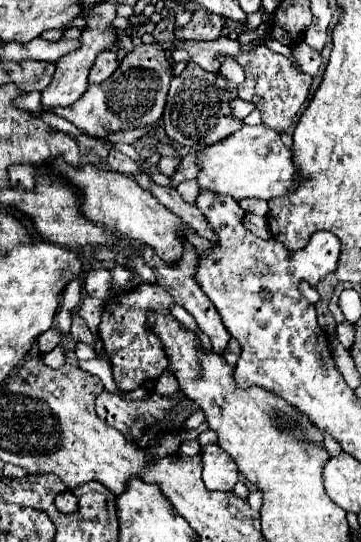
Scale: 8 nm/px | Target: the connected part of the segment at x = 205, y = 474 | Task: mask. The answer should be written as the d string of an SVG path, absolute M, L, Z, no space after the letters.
M210 443L202 449L202 481L208 491L232 491L238 483L238 467L236 463L224 453L218 443Z

